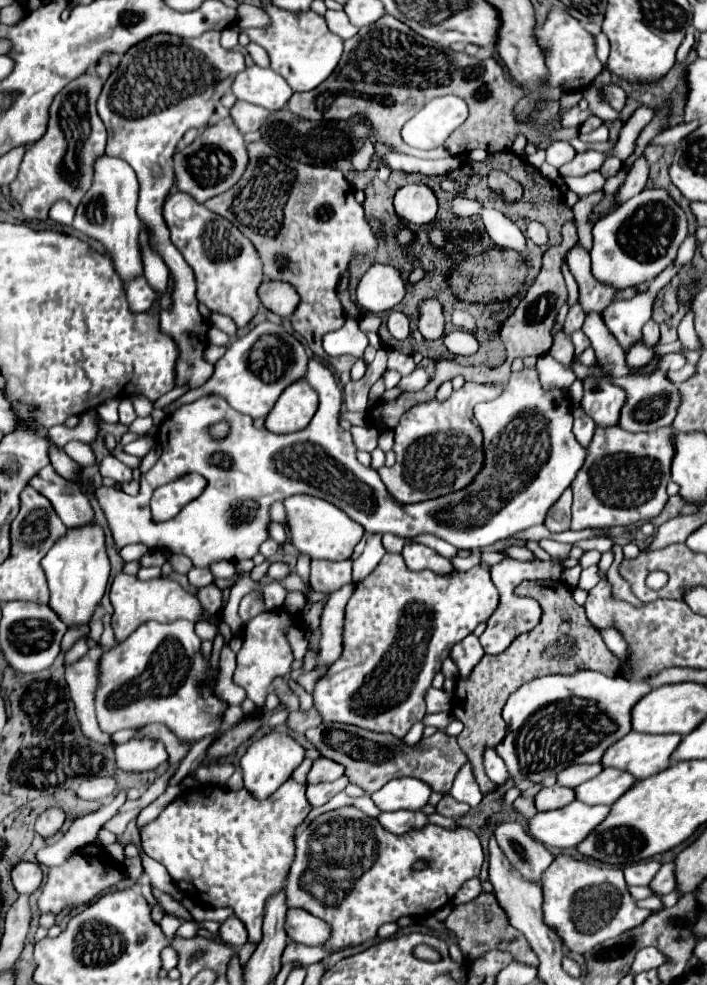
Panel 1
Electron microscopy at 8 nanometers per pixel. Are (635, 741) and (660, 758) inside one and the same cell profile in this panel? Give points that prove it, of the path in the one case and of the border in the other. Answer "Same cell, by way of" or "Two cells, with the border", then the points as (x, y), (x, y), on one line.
Same cell, by way of (653, 749), (662, 755)

